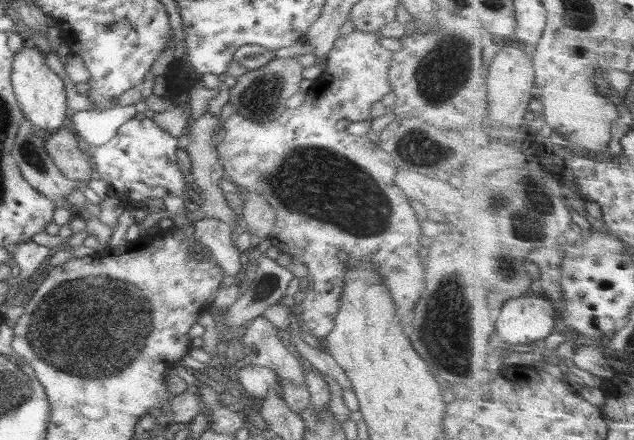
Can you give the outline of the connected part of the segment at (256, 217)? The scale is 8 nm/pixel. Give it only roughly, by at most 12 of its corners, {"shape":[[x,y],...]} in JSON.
{"shape":[[257,193],[244,194],[241,221],[251,233],[266,237],[274,210]]}

